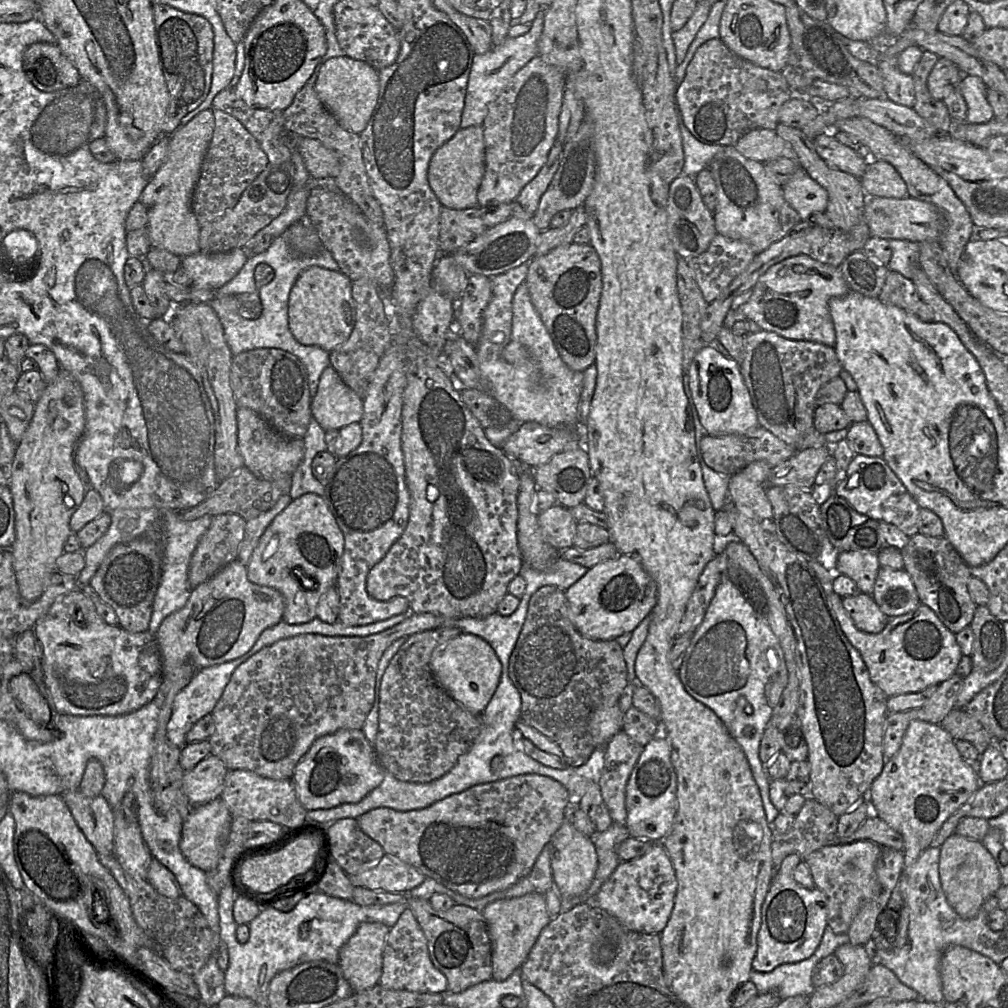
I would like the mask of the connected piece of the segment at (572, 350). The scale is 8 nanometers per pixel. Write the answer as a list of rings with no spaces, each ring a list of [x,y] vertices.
[[[569,244],[559,246],[547,254],[534,256],[529,262],[525,282],[531,302],[544,323],[561,359],[573,371],[584,372],[596,357],[596,317],[602,292],[601,262],[596,250],[590,244]]]

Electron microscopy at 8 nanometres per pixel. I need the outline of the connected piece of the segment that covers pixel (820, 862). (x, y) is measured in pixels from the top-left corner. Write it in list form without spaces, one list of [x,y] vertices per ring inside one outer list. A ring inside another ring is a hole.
[[[869,840],[826,845],[803,860],[810,869],[815,887],[827,898],[827,923],[834,933],[844,934],[864,903],[875,899],[881,891],[875,866],[883,847]]]

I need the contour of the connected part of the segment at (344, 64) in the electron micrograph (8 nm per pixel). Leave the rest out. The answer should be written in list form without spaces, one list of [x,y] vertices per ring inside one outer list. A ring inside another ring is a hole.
[[[347,55],[333,57],[323,64],[314,87],[321,102],[339,124],[360,135],[366,128],[378,100],[379,70],[365,61]]]

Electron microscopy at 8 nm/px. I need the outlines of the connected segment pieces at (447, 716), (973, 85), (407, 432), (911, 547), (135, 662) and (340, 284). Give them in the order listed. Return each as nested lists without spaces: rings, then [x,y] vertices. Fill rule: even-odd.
[[[438,627],[408,636],[392,657],[380,684],[378,731],[374,741],[376,756],[386,772],[405,782],[427,783],[449,772],[478,737],[481,714],[473,714],[456,702],[435,680],[430,659],[436,647],[462,633],[455,627]]]
[[[963,75],[959,88],[968,108],[967,123],[985,124],[994,118],[993,108],[986,97],[988,87],[980,77]]]
[[[431,354],[412,358],[406,369],[406,385],[403,392],[401,446],[404,457],[405,480],[410,493],[409,519],[401,536],[386,555],[368,573],[366,589],[368,594],[379,601],[387,601],[396,596],[406,598],[412,613],[433,613],[446,618],[484,618],[496,613],[499,603],[508,593],[510,581],[519,574],[523,559],[517,540],[518,507],[517,496],[520,478],[513,470],[512,458],[487,438],[484,428],[473,416],[461,398],[462,386],[454,376],[448,376],[445,364],[437,362]]]
[[[917,533],[910,537],[909,542],[901,549],[904,570],[911,576],[920,602],[930,607],[942,623],[954,634],[970,626],[977,604],[968,591],[968,580],[972,576],[970,567],[945,537],[932,537]]]
[[[80,587],[60,596],[33,627],[42,647],[43,681],[58,713],[73,716],[121,716],[152,702],[163,679],[156,636],[149,632],[129,633],[103,621]]]
[[[319,266],[305,269],[295,281],[288,302],[289,329],[303,345],[315,345],[331,352],[350,336],[356,321],[352,281],[340,271]]]

